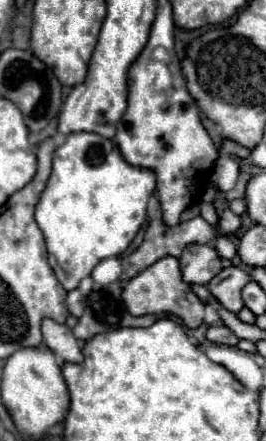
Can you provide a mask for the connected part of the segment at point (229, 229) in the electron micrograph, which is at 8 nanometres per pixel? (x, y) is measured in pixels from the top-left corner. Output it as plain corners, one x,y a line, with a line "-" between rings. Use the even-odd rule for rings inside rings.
225,209
225,211
221,213
221,217
219,217
217,231
219,231
221,235
231,235
231,233
235,233
239,227
241,227
241,217
235,215
231,209

